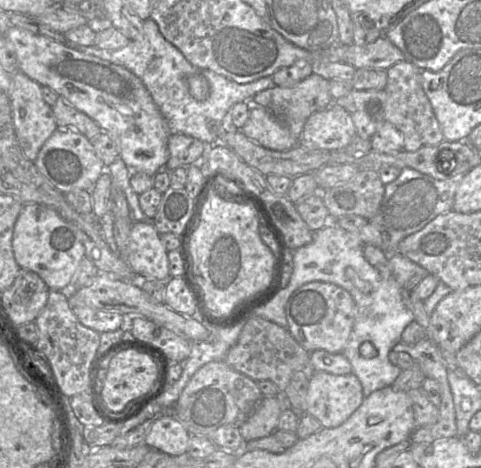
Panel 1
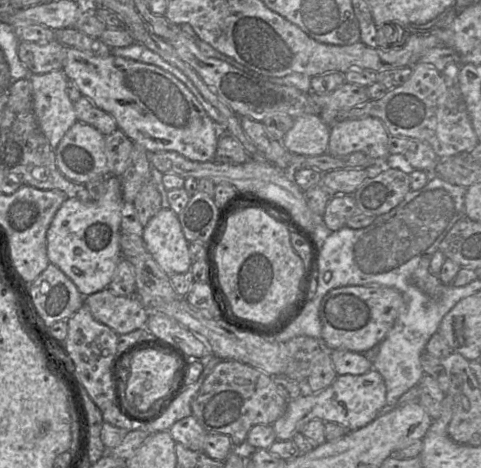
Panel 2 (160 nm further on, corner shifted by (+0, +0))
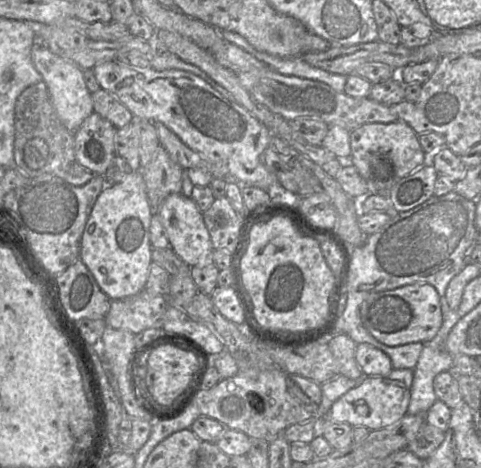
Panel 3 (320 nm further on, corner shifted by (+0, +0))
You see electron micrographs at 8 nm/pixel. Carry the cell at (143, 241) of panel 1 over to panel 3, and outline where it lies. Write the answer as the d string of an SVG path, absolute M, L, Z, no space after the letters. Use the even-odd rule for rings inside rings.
M182 193L170 195L157 214L169 241L169 248L190 267L203 267L211 264L213 246L203 220L203 212L196 203Z

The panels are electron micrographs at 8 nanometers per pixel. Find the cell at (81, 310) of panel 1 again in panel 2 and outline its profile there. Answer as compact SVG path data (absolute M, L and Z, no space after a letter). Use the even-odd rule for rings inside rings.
M107 288L85 297L84 305L98 322L105 324L119 335L128 334L136 329L147 329L146 322L150 312L137 297L118 296Z

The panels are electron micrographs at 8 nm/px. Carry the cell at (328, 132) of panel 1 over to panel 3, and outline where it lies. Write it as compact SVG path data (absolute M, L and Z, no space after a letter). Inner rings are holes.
M405 122L369 123L350 131L350 161L367 183L367 193L388 197L390 188L402 178L424 165L426 153L422 149L418 134Z

